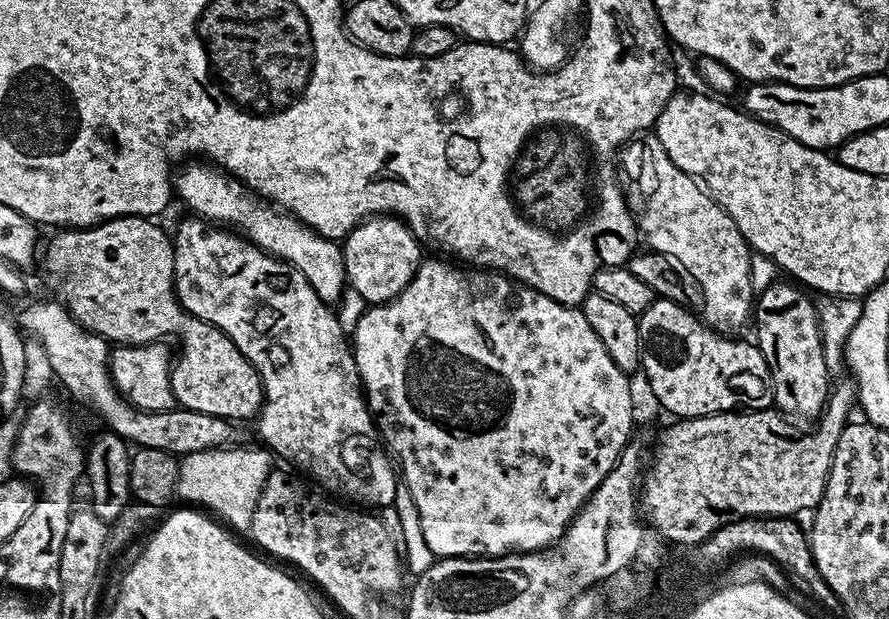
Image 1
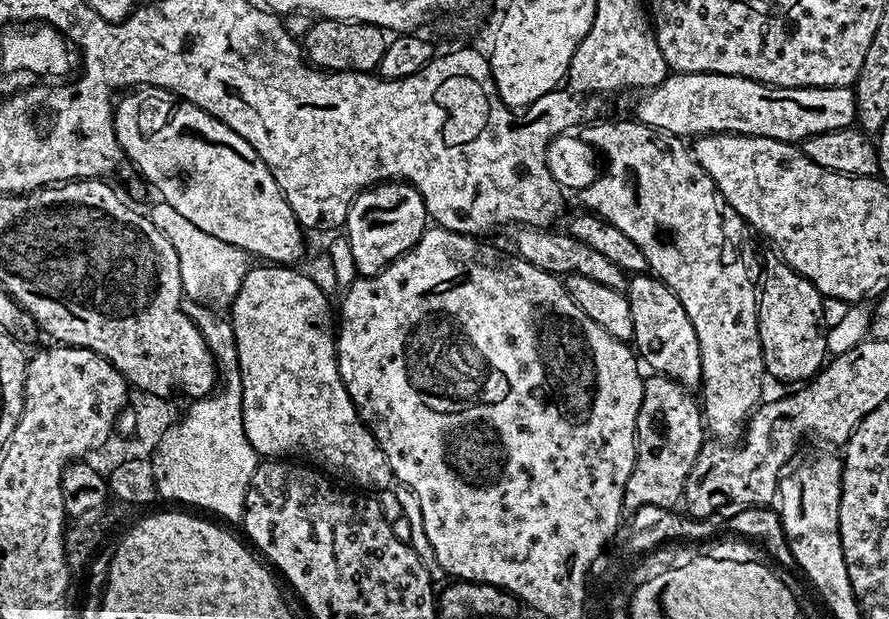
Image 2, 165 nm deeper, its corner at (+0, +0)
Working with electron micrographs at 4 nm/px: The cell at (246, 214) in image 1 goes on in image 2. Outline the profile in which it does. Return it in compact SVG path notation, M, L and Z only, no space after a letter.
M141 87L139 90L129 91L127 94L115 101L114 111L112 113L112 121L116 126L116 137L120 143L121 153L125 157L128 156L133 160L136 167L140 168L140 172L160 191L159 199L163 203L174 206L174 210L178 210L178 214L182 214L185 218L190 218L190 222L194 222L194 226L198 226L198 230L206 230L206 234L214 234L214 238L222 238L222 242L230 242L230 246L238 246L242 250L246 250L253 257L261 256L261 261L271 262L276 266L292 266L295 260L304 252L304 236L305 229L300 227L300 223L296 221L294 210L286 202L284 192L278 186L278 182L274 178L274 174L266 166L266 162L262 162L262 158L254 150L254 146L250 146L250 142L246 142L246 138L242 138L234 130L230 130L230 126L226 126L218 118L214 118L206 110L202 110L198 106L187 102L181 102L177 97L169 94L164 88Z

